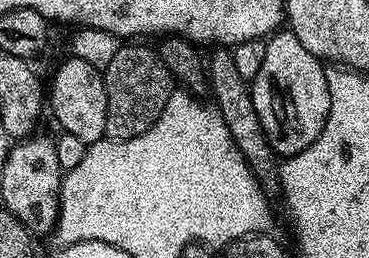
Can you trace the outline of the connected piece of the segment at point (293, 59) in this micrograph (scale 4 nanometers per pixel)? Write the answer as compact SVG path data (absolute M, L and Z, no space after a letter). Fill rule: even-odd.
M281 30L268 37L263 64L259 67L257 76L251 81L251 91L253 105L259 114L259 122L263 126L265 137L278 157L288 158L307 150L307 146L311 146L311 142L319 138L327 122L327 114L331 106L329 77L326 69L321 67L323 67L322 61L313 56L311 50L307 50L307 46L303 46L303 42L299 42L299 38L295 38L293 32Z

